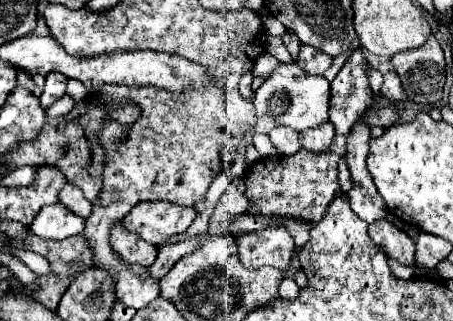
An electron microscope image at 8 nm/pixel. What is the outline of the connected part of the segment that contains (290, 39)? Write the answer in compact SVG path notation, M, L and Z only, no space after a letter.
M286 31L284 37L282 37L282 41L284 41L286 49L290 51L290 55L296 59L296 57L298 57L298 51L300 51L300 47L302 47L302 43L298 43L298 37L296 37L292 31Z

